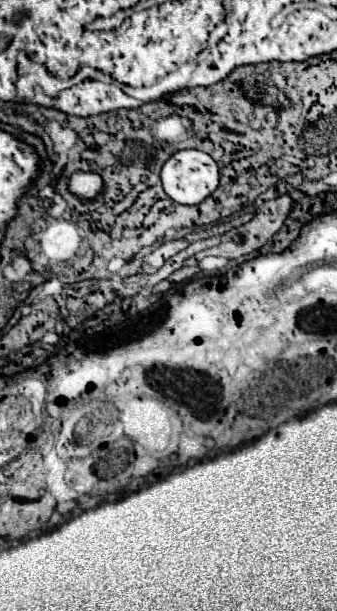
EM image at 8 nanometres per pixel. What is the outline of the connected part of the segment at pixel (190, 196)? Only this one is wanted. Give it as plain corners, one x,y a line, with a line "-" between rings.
178,151
162,167
162,187
180,205
200,205
218,187
218,165
204,151

